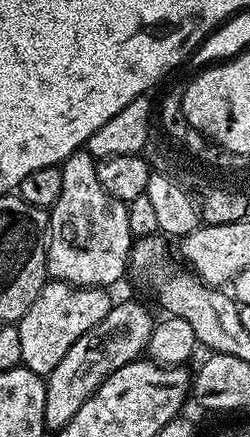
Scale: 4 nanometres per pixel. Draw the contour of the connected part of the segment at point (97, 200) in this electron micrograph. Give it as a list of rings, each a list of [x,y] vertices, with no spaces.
[[[81,150],[66,158],[59,165],[62,174],[62,194],[58,194],[58,202],[54,202],[48,212],[48,275],[53,280],[61,280],[67,284],[76,284],[80,288],[103,288],[108,284],[116,284],[129,271],[128,255],[132,252],[134,237],[130,230],[130,222],[126,219],[128,205],[123,200],[114,198],[98,182],[96,160]]]

